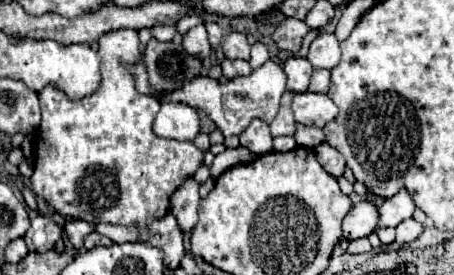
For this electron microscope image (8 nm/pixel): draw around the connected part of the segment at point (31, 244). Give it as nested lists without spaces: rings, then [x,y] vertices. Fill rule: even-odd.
[[[30,210],[30,220],[32,220],[32,226],[24,234],[28,250],[30,252],[48,252],[48,250],[52,250],[56,240],[60,238],[60,228],[48,216],[42,216],[42,214],[32,212],[32,210]]]

